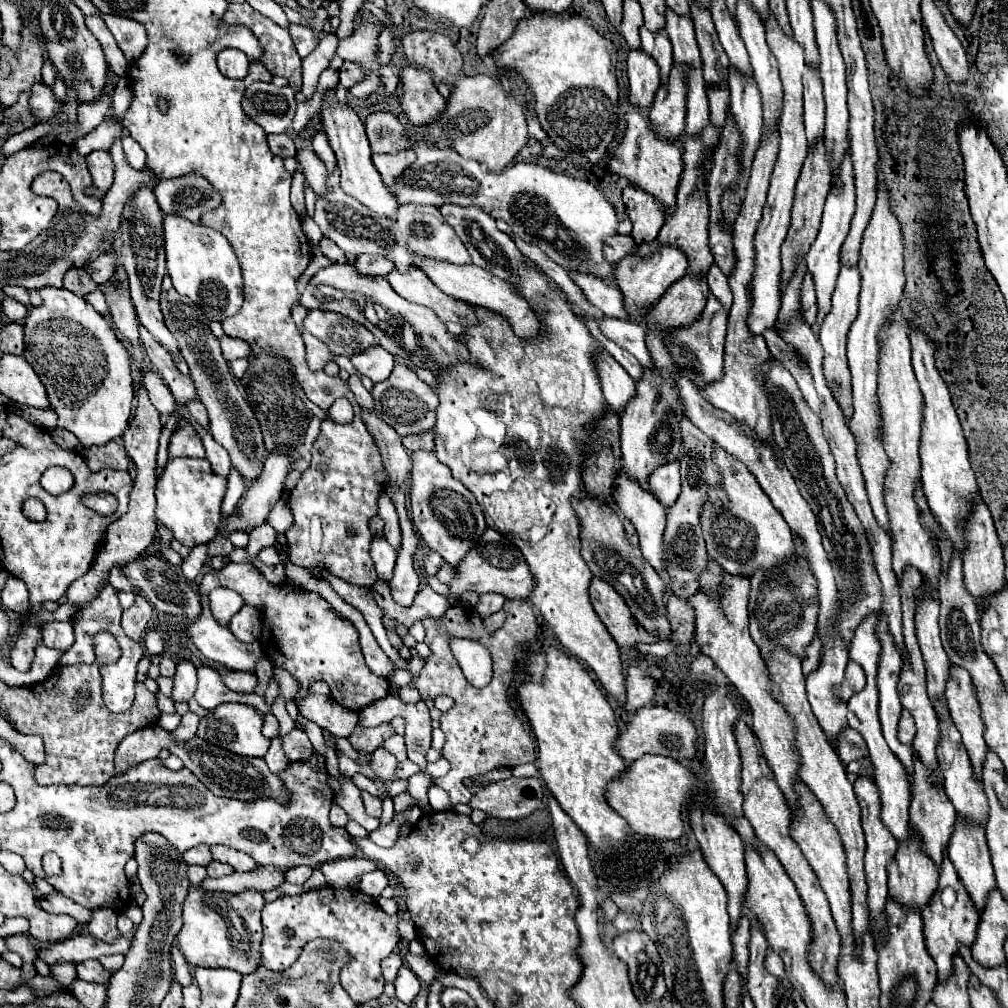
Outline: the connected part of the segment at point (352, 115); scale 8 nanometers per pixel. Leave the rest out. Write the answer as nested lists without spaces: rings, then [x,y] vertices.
[[[325,92],[323,106],[321,106],[321,124],[329,136],[333,152],[337,156],[337,166],[341,172],[341,188],[345,190],[345,194],[357,198],[363,206],[367,206],[369,210],[373,210],[379,216],[387,216],[393,222],[393,218],[397,218],[399,204],[393,198],[393,194],[387,190],[387,186],[381,180],[381,174],[377,174],[377,168],[371,162],[369,140],[365,136],[365,126],[359,120],[357,112],[349,106],[339,106],[335,94]]]

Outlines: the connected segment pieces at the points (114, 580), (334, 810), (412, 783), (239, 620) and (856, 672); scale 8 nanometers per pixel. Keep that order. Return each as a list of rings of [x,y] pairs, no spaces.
[[[113,568],[113,572],[109,574],[109,584],[115,586],[117,590],[123,590],[123,592],[135,592],[135,588],[131,586],[131,582],[127,580],[127,576],[123,574],[121,568]]]
[[[333,803],[331,807],[329,819],[333,826],[345,826],[345,824],[347,824],[347,820],[349,820],[345,811],[335,803]]]
[[[419,772],[409,778],[407,792],[417,800],[417,804],[423,808],[423,812],[429,812],[429,800],[427,800],[427,790],[432,783],[432,777],[428,773]]]
[[[243,606],[229,622],[229,630],[243,642],[253,642],[261,636],[261,612],[253,606]]]
[[[849,660],[847,670],[845,670],[845,682],[839,686],[841,690],[837,690],[837,694],[843,700],[849,700],[855,692],[859,692],[865,686],[865,672],[861,670],[861,666],[857,666],[857,662]]]

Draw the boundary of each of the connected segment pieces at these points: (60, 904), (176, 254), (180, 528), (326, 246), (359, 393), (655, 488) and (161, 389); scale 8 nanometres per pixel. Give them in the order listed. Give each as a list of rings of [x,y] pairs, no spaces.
[[[51,892],[51,894],[43,896],[43,898],[39,898],[39,906],[45,912],[51,912],[51,914],[69,914],[79,924],[87,924],[89,922],[89,916],[91,916],[91,910],[83,908],[81,904],[73,902],[71,898],[63,896],[61,892]]]
[[[165,214],[163,222],[165,252],[167,252],[167,272],[173,280],[173,288],[191,298],[211,320],[223,322],[225,318],[237,314],[243,304],[243,274],[239,260],[229,246],[229,240],[215,232],[213,228],[193,224],[175,214]]]
[[[171,458],[157,480],[157,520],[171,528],[173,536],[183,546],[207,544],[219,528],[221,500],[227,488],[227,478],[217,476],[205,458]]]
[[[323,238],[321,244],[319,244],[323,256],[331,262],[331,264],[347,264],[347,258],[345,254],[339,250],[339,246],[335,246],[333,242],[329,242],[329,238]]]
[[[355,376],[349,378],[349,388],[351,388],[351,392],[355,394],[359,406],[361,406],[363,410],[373,412],[373,396],[371,396],[371,392],[367,392],[367,390],[361,386],[361,382],[359,382]]]
[[[673,460],[665,466],[659,466],[657,470],[653,470],[653,474],[649,476],[649,490],[651,494],[665,506],[671,508],[679,494],[681,494],[681,474],[679,474],[679,462]]]
[[[145,372],[143,374],[143,386],[149,392],[151,404],[159,410],[159,414],[163,418],[167,418],[173,410],[175,410],[175,398],[171,394],[171,390],[165,386],[165,382],[161,380],[161,376],[157,372]]]

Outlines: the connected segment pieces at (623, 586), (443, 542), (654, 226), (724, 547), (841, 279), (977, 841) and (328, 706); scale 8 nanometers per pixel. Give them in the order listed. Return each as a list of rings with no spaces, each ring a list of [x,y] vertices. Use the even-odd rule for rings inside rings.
[[[587,494],[581,496],[581,500],[573,502],[573,506],[581,520],[581,546],[583,546],[581,556],[585,558],[593,576],[605,580],[623,596],[635,620],[649,634],[667,640],[671,634],[671,626],[665,614],[665,584],[661,576],[643,558],[641,550],[629,544],[627,534],[623,530],[623,522],[615,514],[615,510],[611,510],[611,506],[605,506],[605,502],[597,502],[597,498],[591,498]]]
[[[417,450],[411,454],[413,472],[411,472],[411,520],[425,544],[439,552],[445,562],[457,566],[467,550],[473,548],[475,540],[479,540],[485,532],[485,518],[481,506],[477,504],[475,496],[451,476],[449,466],[441,464],[433,452]]]
[[[627,186],[623,190],[623,202],[627,208],[627,216],[633,222],[633,240],[637,240],[637,244],[655,240],[667,216],[657,198],[653,198],[639,186]]]
[[[715,446],[713,460],[723,472],[723,484],[709,490],[709,498],[701,512],[701,528],[709,556],[729,574],[741,574],[745,578],[753,576],[757,568],[771,570],[795,560],[793,532],[785,526],[781,512],[769,502],[769,496],[761,490],[761,486],[757,486],[757,480],[749,474],[747,466],[737,462],[719,446]]]
[[[841,262],[841,270],[837,276],[837,284],[833,290],[833,298],[831,298],[831,310],[829,314],[825,314],[823,324],[819,328],[819,340],[823,344],[823,370],[825,370],[825,378],[827,382],[837,382],[839,384],[839,400],[841,402],[841,410],[845,412],[845,416],[853,414],[853,406],[851,406],[851,374],[849,374],[849,366],[847,366],[847,358],[845,358],[845,340],[847,340],[847,332],[851,322],[857,316],[857,296],[859,296],[859,268],[857,266],[845,266]]]
[[[957,818],[947,854],[949,854],[949,858],[951,858],[951,862],[953,862],[955,870],[957,870],[957,876],[961,880],[961,884],[965,886],[969,898],[973,900],[973,906],[981,914],[983,908],[985,908],[989,892],[997,888],[995,886],[995,872],[993,872],[993,864],[991,864],[989,846],[985,842],[985,830],[979,828],[979,826],[965,826],[965,822],[961,822],[961,818]]]
[[[307,694],[297,702],[297,710],[303,718],[319,724],[323,730],[329,730],[333,736],[347,738],[357,726],[357,714],[333,702],[329,696]]]

